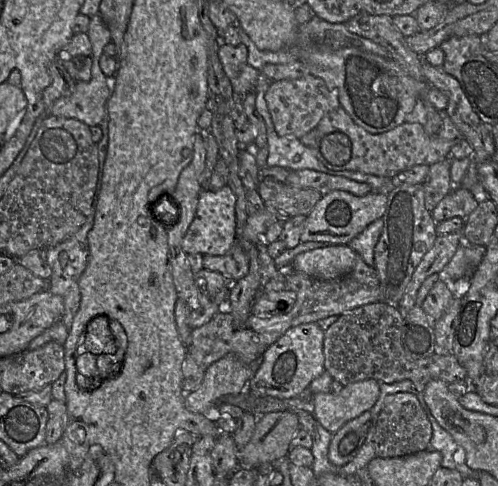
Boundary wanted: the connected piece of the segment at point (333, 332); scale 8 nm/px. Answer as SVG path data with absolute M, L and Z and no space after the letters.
M386 302L367 304L339 315L324 333L325 370L343 386L368 379L386 384L410 380L420 393L434 379L447 384L467 381L467 371L454 354L433 354L419 360L409 358L402 345L403 326L403 315Z

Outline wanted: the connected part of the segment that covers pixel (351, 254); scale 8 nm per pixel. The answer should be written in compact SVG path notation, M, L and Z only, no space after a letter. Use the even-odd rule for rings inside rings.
M327 245L296 255L289 269L329 280L348 274L354 267L355 258L356 252L349 245Z

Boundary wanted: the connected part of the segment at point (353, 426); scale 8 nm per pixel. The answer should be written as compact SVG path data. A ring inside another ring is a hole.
M366 411L346 423L333 434L329 461L335 466L344 466L352 461L364 445L372 425L371 411Z

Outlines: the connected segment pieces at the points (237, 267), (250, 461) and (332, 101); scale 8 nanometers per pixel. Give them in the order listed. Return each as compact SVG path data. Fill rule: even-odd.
M238 243L225 255L204 255L203 268L218 271L229 280L239 280L249 271L249 258Z
M272 412L258 416L251 440L239 451L240 467L257 469L263 463L276 463L287 457L291 449L291 442L300 429L298 417L292 412Z
M311 74L294 80L272 81L265 93L265 100L277 134L298 139L313 130L326 113L340 107L336 90L330 89L323 79Z

